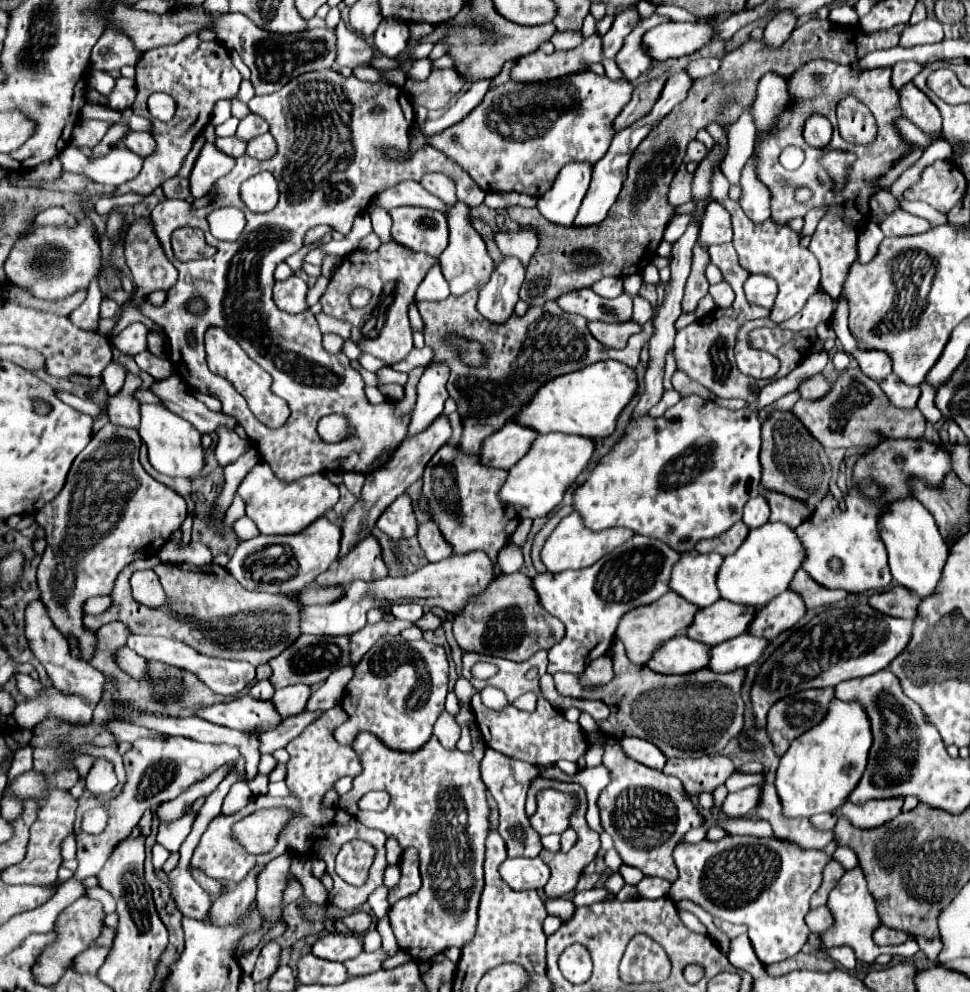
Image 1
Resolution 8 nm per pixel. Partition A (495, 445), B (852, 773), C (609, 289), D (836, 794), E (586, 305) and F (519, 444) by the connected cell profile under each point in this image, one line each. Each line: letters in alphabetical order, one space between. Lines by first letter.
A F
B D
C
E

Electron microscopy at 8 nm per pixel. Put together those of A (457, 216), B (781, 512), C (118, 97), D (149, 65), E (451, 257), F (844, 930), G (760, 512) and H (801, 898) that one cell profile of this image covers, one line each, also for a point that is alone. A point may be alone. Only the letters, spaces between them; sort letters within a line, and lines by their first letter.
A E
B
C
D
F
G
H

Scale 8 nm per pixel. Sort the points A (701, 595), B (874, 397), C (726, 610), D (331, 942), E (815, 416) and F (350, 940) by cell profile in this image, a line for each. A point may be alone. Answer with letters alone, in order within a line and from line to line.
A
B E
C
D F

